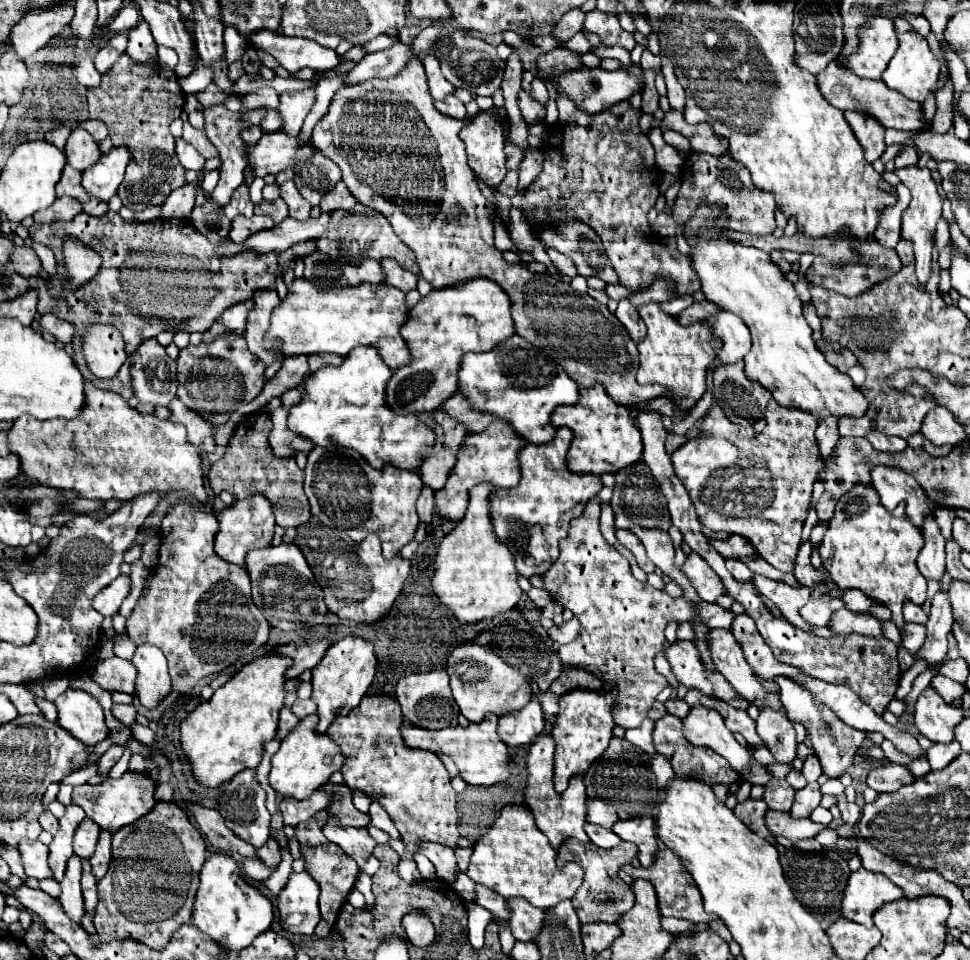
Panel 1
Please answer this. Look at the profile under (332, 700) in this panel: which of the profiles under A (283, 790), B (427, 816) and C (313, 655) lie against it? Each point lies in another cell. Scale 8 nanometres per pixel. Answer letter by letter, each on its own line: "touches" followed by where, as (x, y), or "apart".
A: touches (315, 726)
B: touches (348, 712)
C: touches (322, 656)

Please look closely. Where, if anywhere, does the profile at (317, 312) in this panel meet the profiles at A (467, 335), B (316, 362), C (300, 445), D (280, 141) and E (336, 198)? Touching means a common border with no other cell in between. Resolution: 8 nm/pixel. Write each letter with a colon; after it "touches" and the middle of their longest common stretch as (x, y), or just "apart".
A: touches (404, 343)
B: touches (327, 353)
C: apart
D: apart
E: apart

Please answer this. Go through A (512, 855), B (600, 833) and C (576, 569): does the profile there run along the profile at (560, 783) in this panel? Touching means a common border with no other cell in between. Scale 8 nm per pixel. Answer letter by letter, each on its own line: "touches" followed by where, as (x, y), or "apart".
A: apart
B: apart
C: touches (613, 706)

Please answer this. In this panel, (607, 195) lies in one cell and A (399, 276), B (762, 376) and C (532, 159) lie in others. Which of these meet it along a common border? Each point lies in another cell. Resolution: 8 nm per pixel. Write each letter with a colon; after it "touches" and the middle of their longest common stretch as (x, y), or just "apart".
A: apart
B: touches (694, 271)
C: touches (539, 170)

